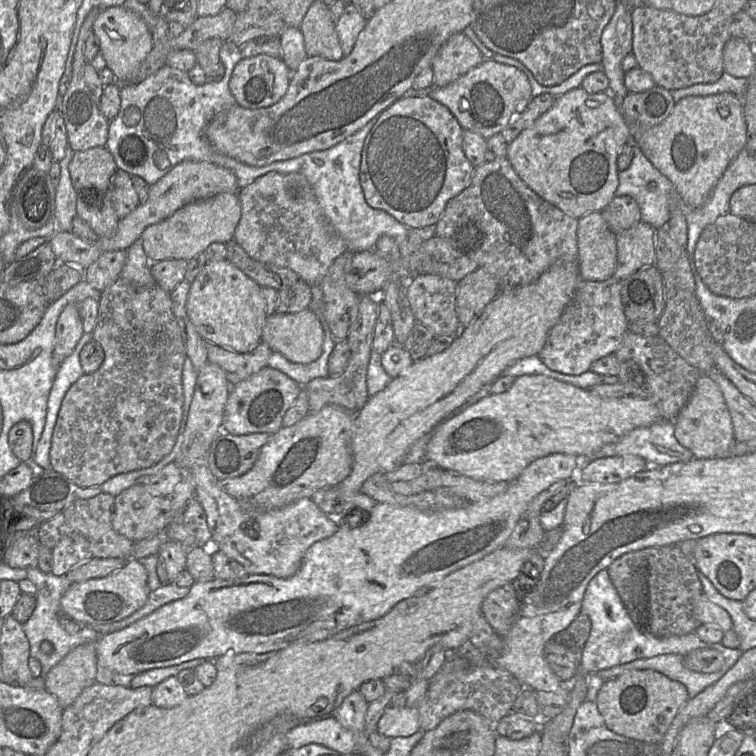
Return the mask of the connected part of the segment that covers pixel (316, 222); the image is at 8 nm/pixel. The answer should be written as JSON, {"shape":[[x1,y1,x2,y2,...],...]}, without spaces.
{"shape":[[269,172,238,192,241,217,233,239,254,260,289,268,309,285,318,285,334,261,348,249,345,241,332,229,318,203,315,191,300,173]]}

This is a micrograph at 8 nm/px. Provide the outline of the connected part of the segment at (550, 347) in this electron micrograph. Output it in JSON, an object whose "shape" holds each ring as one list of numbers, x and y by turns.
{"shape":[[614,277,604,281,580,281,571,302,551,328,538,354,551,370,566,375,581,375,602,357,614,354,621,345,630,322,624,314,620,283]]}

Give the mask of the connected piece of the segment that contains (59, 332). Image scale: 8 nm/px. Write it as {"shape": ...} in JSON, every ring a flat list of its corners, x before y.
{"shape":[[79,303,68,304,56,324,53,356,57,365,60,365,73,352,83,334]]}

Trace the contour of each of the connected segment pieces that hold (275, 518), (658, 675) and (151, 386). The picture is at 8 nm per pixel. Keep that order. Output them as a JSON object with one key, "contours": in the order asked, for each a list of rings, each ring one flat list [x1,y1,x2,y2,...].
{"contours":[[[208,455,197,459,185,473,193,481,195,497,206,513,212,547,239,562,248,574,268,574,279,578,293,576,300,568,307,550,315,542,335,534,341,525,334,518,328,517,311,498,301,498,279,509,256,509,245,505,220,488,218,479,209,468]],[[633,669,605,681,597,694,596,704,612,732,633,740,659,744,688,699,684,684,656,670]],[[120,277,101,292,98,303,98,315,92,334,93,340,100,343,104,350,104,360,96,371,89,374,83,374,66,392,57,416,50,448,52,470,67,477,70,481,80,487,100,486,115,475,148,468,162,460,172,451,176,443,184,405,182,370,186,358,186,350,180,327,172,311,170,293,158,285,153,285,152,287,135,286,129,282,125,282]]]}

